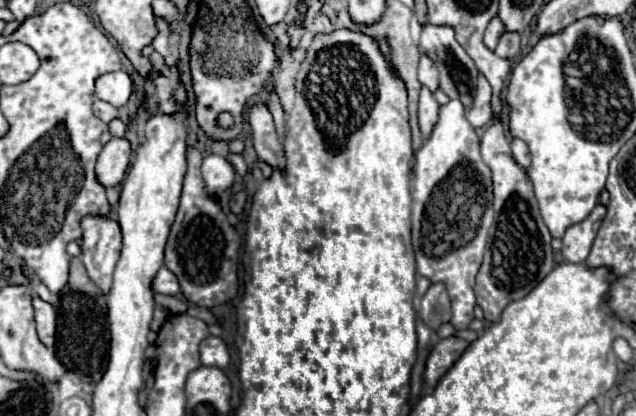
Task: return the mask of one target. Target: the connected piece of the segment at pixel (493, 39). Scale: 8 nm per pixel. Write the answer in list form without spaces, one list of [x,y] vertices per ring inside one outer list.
[[[494,17],[494,19],[490,21],[486,33],[484,33],[484,45],[486,45],[490,51],[494,51],[502,33],[504,33],[504,31],[502,31],[502,23],[498,23],[498,17]]]

